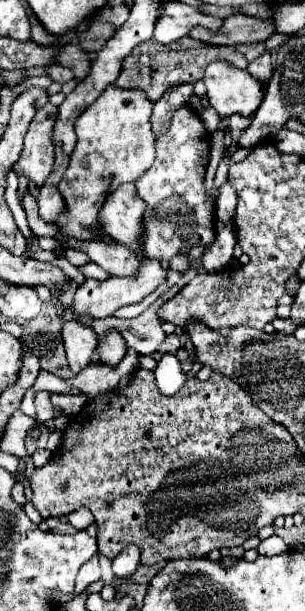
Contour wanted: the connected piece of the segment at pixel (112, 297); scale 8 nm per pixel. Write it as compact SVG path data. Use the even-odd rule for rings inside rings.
M140 257L140 269L136 275L132 277L110 277L106 281L96 281L96 279L88 279L84 285L78 287L76 291L76 305L74 309L80 315L92 315L92 317L110 317L116 309L126 307L126 305L134 305L140 303L146 295L150 295L162 281L166 281L168 277L168 269L164 269L160 265L160 261L156 259L146 259Z

